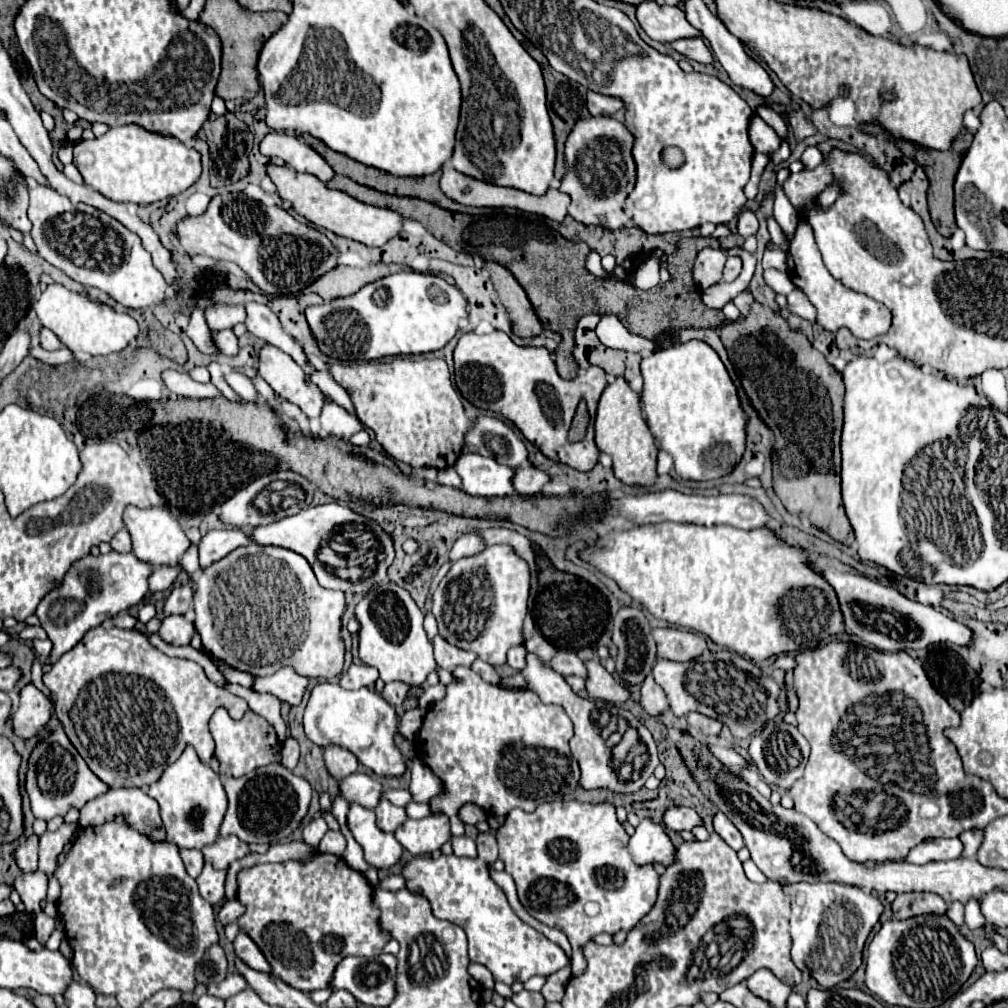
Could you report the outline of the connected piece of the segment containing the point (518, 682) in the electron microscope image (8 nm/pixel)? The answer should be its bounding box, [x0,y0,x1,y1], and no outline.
[501,673,527,690]

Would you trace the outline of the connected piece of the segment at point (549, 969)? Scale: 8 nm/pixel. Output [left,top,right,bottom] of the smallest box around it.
[403,832,571,986]

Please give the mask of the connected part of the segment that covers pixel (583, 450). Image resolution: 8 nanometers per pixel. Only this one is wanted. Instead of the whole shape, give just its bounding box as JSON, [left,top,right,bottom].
[453,330,607,472]

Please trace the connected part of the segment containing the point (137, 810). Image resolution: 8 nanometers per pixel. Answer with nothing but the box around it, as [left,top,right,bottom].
[79,788,163,836]

